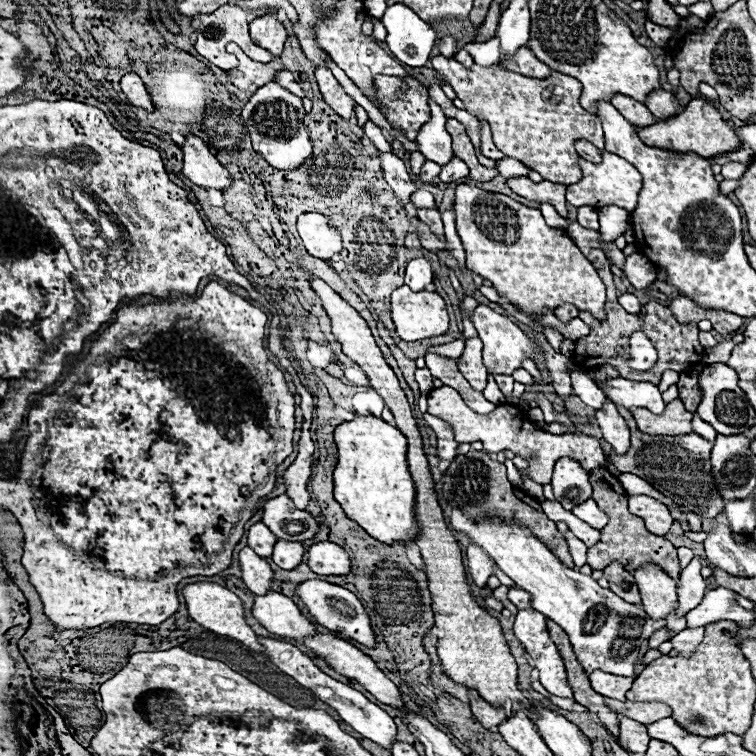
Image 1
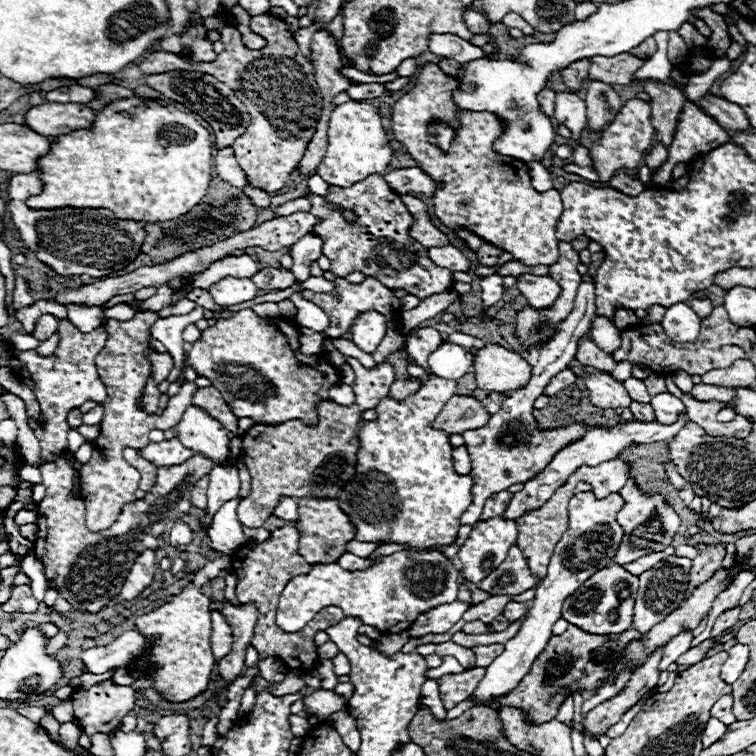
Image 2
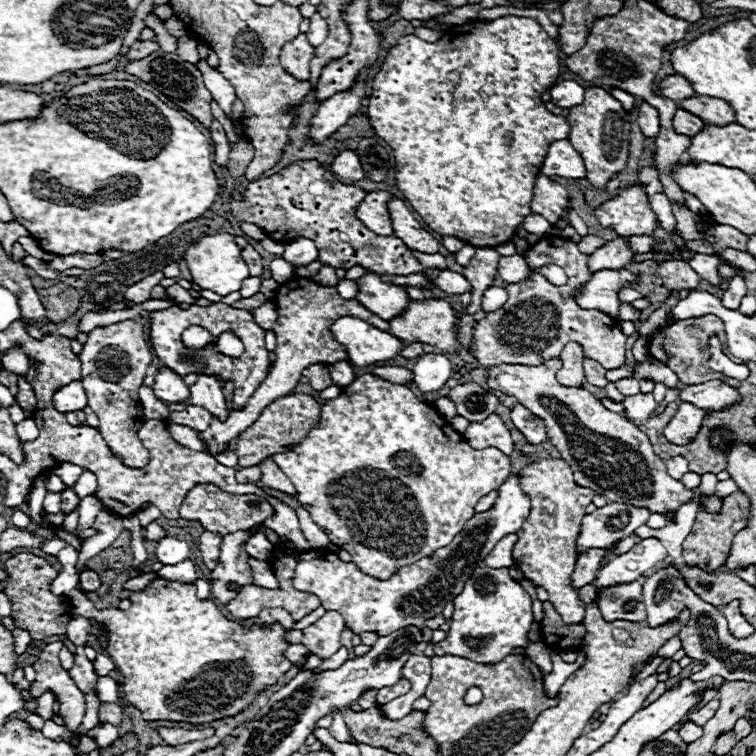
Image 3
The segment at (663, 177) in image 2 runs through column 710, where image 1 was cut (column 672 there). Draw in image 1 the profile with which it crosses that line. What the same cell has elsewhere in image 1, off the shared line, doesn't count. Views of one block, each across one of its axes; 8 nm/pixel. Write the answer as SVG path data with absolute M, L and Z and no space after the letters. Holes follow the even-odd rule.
M694 98L682 114L668 118L664 122L656 122L652 126L640 128L638 136L652 146L660 146L664 150L674 150L674 152L696 152L702 158L714 158L714 156L722 156L726 152L736 152L742 148L742 140L736 136L734 126L730 124L730 120L726 120L716 104L702 100L702 98Z

